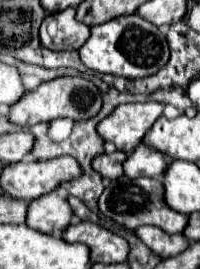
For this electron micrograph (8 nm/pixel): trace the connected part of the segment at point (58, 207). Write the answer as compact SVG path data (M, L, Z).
M53 190L29 202L29 216L25 224L33 230L41 230L43 234L53 232L55 236L61 236L61 232L71 224L71 218L73 212L67 200L61 196L59 190Z

